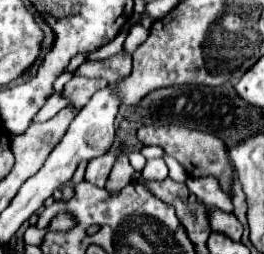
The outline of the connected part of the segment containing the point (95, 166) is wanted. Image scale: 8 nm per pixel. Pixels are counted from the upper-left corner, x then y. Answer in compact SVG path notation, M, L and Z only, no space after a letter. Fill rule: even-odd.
M113 150L95 158L95 160L91 160L87 164L87 170L85 170L85 180L95 184L95 186L105 186L113 164L115 164L115 152Z

